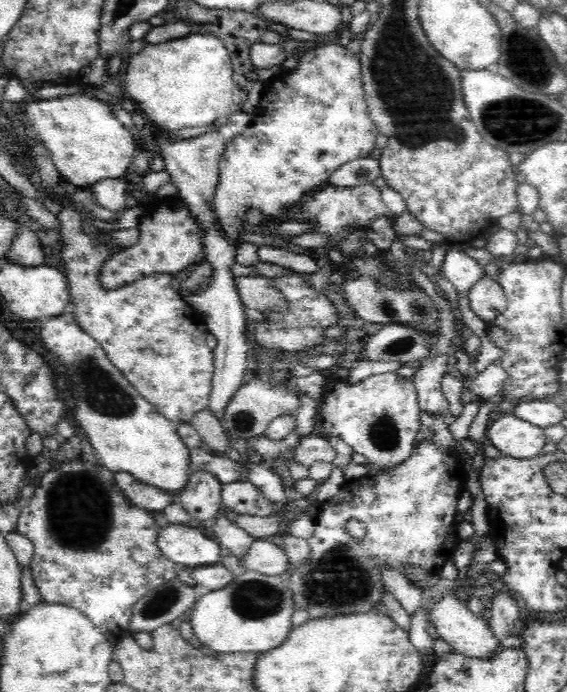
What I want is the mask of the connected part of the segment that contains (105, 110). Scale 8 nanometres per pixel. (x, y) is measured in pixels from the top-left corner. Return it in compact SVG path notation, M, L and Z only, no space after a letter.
M84 93L29 102L24 116L28 119L28 123L32 124L33 130L36 131L41 142L51 153L52 162L59 174L76 189L89 187L104 179L122 178L137 152L133 129L122 124L106 102Z

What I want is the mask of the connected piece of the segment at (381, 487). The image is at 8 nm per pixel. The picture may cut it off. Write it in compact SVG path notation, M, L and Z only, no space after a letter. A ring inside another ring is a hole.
M430 438L424 440L424 442L420 442L418 446L415 446L412 456L409 456L407 460L404 460L399 466L394 466L394 468L390 468L390 470L384 470L384 472L380 472L378 476L366 474L359 478L345 480L345 483L335 496L320 504L320 510L318 510L318 514L313 518L315 530L312 536L307 540L307 543L310 545L310 558L308 558L304 564L296 566L294 571L287 576L288 587L291 588L292 596L295 599L295 609L306 610L309 616L308 619L329 617L339 613L363 613L381 604L382 588L385 584L382 582L380 572L382 572L384 568L392 568L393 570L403 572L403 575L406 577L406 570L410 568L407 564L410 564L426 568L431 574L439 575L440 570L443 568L442 566L453 556L454 550L456 550L460 540L456 533L458 526L456 516L458 513L458 498L460 498L460 494L467 492L466 482L468 482L468 474L458 454L454 456L454 448L451 447L446 448L446 450L440 450ZM361 526L366 526L364 538L356 539L348 534L348 532L353 529L359 529L361 531Z

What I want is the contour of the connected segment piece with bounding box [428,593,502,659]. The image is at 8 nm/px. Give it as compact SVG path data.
M448 593L435 603L428 615L430 622L436 628L439 638L446 640L454 650L464 656L488 659L488 656L492 656L494 652L502 649L500 640L495 635L488 619L479 617L475 612L468 610L466 604L453 594Z

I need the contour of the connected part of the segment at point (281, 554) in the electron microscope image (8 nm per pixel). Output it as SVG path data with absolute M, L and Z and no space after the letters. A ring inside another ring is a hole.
M254 539L248 554L240 558L245 571L257 571L269 576L283 576L291 568L286 551L271 539Z

